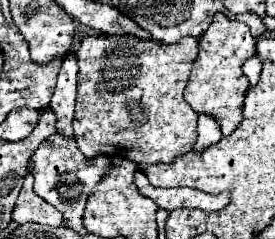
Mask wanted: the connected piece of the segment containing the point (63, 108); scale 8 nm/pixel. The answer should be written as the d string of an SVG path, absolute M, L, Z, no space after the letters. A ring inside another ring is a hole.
M70 54L62 60L58 84L50 100L50 108L58 118L56 128L66 138L74 138L72 116L74 116L74 100L76 100L76 76L78 76L78 64L74 54Z

